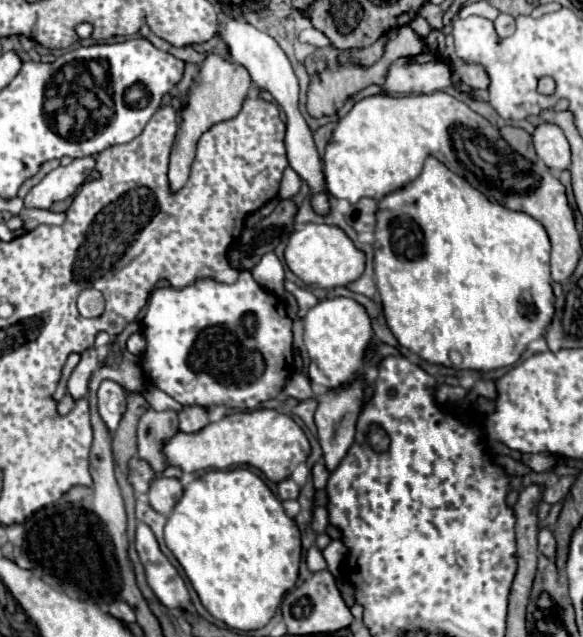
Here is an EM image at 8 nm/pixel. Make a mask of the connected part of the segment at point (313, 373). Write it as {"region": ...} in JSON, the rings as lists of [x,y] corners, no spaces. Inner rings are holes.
{"region":[[[348,297],[318,301],[304,317],[304,345],[310,359],[308,377],[314,385],[338,387],[352,379],[364,365],[366,349],[372,341],[372,325],[364,307]]]}

